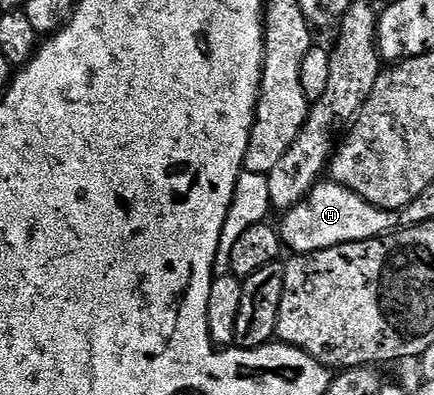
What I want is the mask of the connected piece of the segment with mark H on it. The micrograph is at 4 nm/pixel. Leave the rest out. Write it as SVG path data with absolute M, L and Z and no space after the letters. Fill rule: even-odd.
M328 179L326 183L317 183L307 197L283 214L284 222L278 225L281 242L293 250L293 254L313 253L330 247L338 247L342 243L365 241L381 237L397 228L397 214L387 209L375 209L366 199L362 199L354 191L337 185Z

